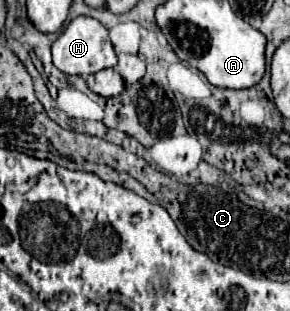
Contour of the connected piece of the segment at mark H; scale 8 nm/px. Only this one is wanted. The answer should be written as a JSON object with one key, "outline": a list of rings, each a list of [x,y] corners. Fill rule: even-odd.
{"outline":[[[75,17],[53,43],[53,65],[65,75],[81,75],[81,77],[87,77],[107,67],[115,67],[117,55],[109,41],[107,29],[97,19]]]}

